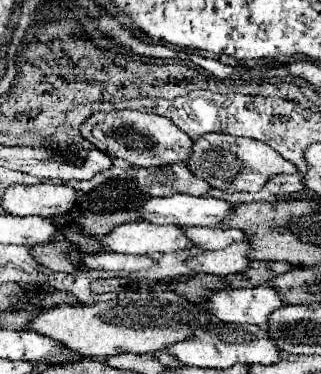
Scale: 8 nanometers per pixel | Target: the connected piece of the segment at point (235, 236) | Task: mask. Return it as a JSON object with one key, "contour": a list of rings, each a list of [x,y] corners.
{"contour":[[[184,228],[194,246],[202,250],[220,250],[232,242],[244,242],[246,234],[236,228]]]}

